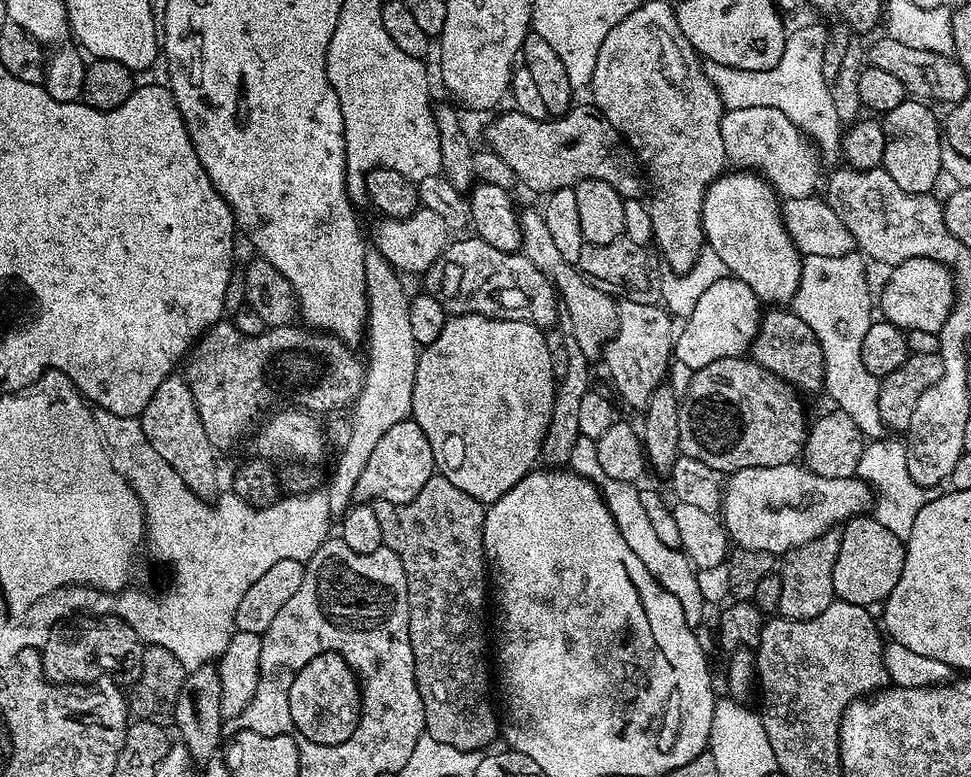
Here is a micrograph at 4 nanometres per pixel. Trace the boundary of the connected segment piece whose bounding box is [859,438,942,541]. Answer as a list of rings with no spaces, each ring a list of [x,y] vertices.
[[[889,438],[871,439],[863,450],[862,458],[859,460],[859,473],[872,477],[873,487],[880,493],[882,491],[882,513],[880,519],[886,530],[890,530],[895,537],[907,541],[910,531],[913,530],[914,519],[918,511],[926,506],[927,502],[942,495],[941,489],[936,487],[918,486],[910,477],[908,447],[903,441],[888,440]]]

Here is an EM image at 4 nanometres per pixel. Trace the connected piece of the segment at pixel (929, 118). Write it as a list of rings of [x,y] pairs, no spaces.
[[[906,98],[894,110],[883,113],[884,159],[882,167],[904,192],[928,194],[933,191],[936,179],[941,179],[942,150],[946,147],[942,139],[942,124],[931,112],[925,101]]]

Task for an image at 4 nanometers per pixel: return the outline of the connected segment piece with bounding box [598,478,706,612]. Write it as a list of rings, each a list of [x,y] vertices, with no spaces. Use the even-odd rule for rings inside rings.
[[[604,478],[601,481],[598,484],[600,493],[604,495],[612,521],[618,526],[622,538],[626,538],[626,546],[630,546],[630,550],[634,550],[634,554],[638,554],[638,558],[646,566],[646,570],[650,570],[652,577],[663,588],[670,590],[670,594],[674,594],[674,598],[678,598],[682,610],[688,608],[688,612],[706,612],[706,602],[704,602],[703,594],[700,593],[700,584],[696,581],[697,573],[694,571],[692,563],[679,547],[666,547],[658,539],[657,534],[654,534],[654,529],[650,526],[650,521],[646,516],[645,507],[641,505],[639,487],[627,480]]]

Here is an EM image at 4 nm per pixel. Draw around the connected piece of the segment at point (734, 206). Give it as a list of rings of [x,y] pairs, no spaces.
[[[728,170],[717,176],[716,181],[708,187],[706,194],[704,195],[704,205],[702,206],[702,227],[704,227],[704,238],[707,247],[712,248],[714,253],[722,258],[722,262],[725,264],[727,271],[731,273],[739,283],[750,286],[750,289],[753,290],[754,294],[757,295],[761,302],[768,306],[784,306],[795,298],[795,292],[798,290],[799,282],[802,278],[803,259],[800,251],[794,246],[794,242],[790,238],[790,234],[784,225],[784,218],[781,209],[778,207],[778,193],[763,176],[751,170]]]

